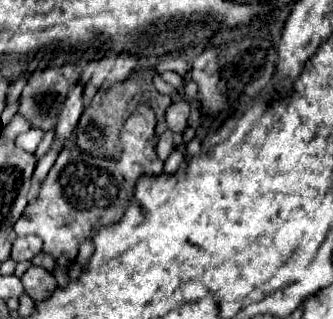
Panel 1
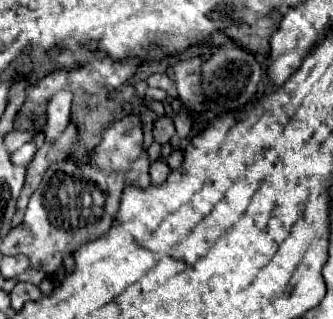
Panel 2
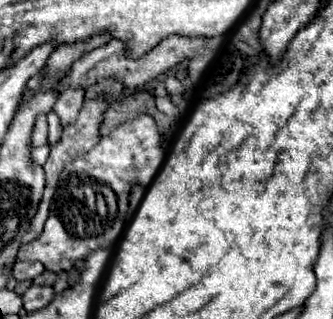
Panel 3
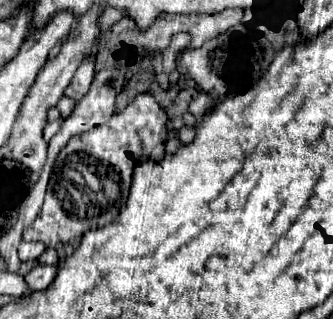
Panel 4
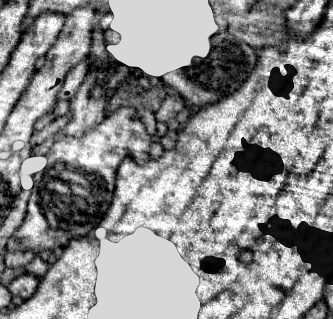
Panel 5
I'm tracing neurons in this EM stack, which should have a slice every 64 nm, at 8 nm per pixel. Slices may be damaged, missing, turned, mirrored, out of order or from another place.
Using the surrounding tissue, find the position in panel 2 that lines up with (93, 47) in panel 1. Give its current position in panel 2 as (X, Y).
(78, 66)

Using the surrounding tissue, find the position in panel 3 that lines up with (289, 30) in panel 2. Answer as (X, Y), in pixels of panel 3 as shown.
(272, 23)

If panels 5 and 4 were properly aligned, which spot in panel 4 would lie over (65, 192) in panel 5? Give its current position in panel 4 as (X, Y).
(81, 181)

